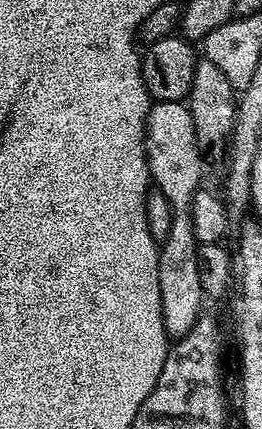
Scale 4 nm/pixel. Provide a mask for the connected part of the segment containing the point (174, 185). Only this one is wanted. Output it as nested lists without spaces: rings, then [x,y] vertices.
[[[159,101],[150,106],[150,120],[146,127],[146,156],[150,162],[150,180],[155,190],[166,196],[174,208],[174,218],[166,233],[166,242],[160,245],[158,274],[162,284],[162,318],[167,338],[183,337],[203,312],[202,280],[198,266],[200,242],[194,233],[190,218],[190,204],[198,193],[202,181],[202,153],[196,127],[192,123],[189,104],[180,101]]]

